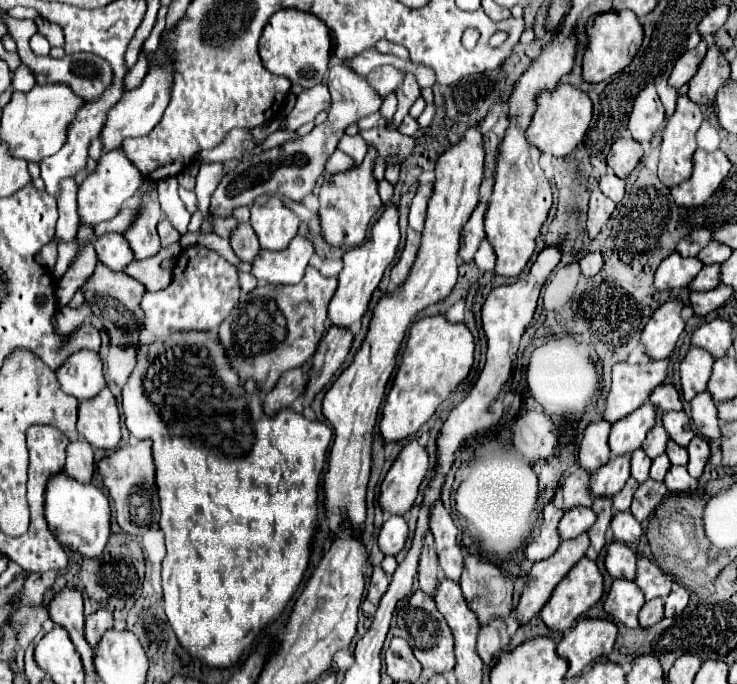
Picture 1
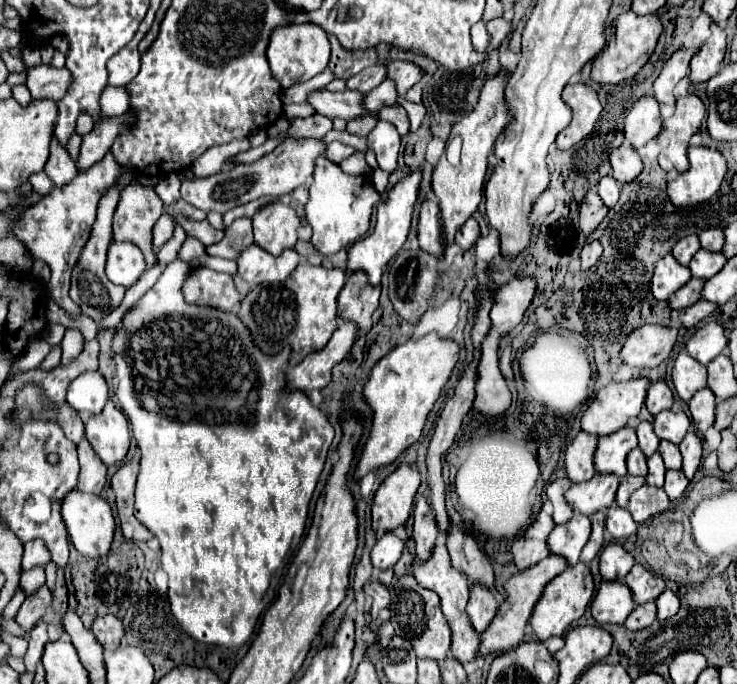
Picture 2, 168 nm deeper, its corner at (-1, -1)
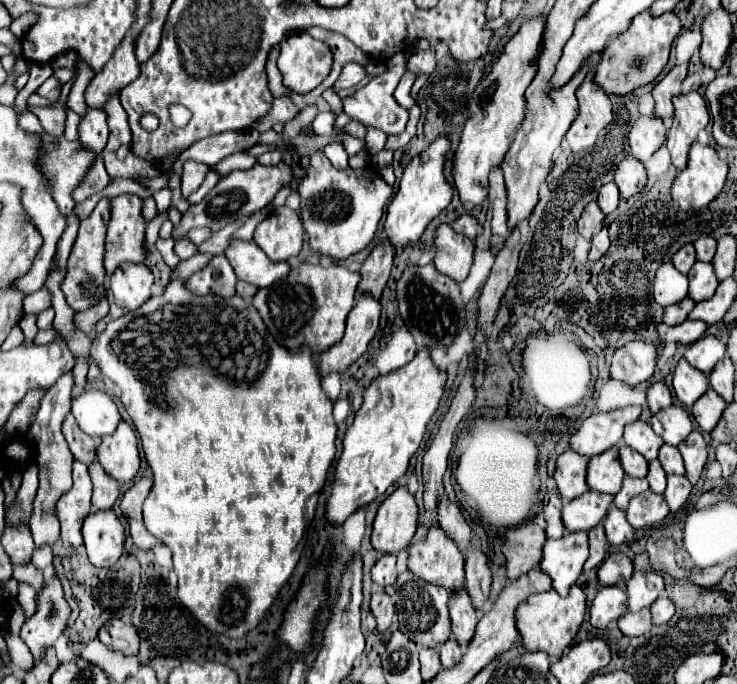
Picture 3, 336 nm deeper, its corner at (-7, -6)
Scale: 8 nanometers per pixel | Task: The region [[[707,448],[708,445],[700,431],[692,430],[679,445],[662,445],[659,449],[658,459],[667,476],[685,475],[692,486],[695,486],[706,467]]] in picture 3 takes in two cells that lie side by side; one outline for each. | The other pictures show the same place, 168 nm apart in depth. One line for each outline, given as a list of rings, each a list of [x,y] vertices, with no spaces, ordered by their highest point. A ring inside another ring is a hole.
[[[692,430],[687,438],[676,445],[680,455],[683,458],[685,466],[685,477],[695,486],[706,467],[708,458],[707,448],[708,445],[705,443],[705,439],[701,436],[700,431]]]
[[[669,444],[662,445],[659,449],[658,459],[667,476],[685,475],[684,461],[676,446]]]

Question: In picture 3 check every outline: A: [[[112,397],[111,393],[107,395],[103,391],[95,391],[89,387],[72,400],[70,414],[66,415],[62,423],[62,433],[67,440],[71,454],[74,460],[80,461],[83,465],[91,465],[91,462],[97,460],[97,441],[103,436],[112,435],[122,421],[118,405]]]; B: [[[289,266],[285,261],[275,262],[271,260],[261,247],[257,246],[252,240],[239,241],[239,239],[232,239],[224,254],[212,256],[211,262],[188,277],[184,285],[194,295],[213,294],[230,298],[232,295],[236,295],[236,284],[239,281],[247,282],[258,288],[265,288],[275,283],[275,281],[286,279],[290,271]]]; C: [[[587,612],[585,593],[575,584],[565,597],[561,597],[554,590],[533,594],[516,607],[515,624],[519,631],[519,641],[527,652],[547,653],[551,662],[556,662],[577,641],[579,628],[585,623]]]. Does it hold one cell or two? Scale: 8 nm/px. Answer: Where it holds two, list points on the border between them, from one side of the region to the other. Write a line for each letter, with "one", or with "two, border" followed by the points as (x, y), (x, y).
A: two, border (70, 414), (73, 415), (80, 428), (97, 440)
B: two, border (224, 254), (231, 268), (238, 281)
C: one

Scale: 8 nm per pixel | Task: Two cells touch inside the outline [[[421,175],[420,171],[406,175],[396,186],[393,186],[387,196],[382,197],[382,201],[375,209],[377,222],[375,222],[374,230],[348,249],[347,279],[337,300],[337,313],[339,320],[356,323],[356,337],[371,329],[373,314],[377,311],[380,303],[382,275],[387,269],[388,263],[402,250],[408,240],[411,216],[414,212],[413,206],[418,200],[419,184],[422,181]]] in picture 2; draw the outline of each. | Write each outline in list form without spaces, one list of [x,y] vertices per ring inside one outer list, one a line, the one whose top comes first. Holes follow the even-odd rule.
[[[420,171],[406,175],[396,186],[393,186],[387,196],[382,197],[382,201],[378,203],[375,209],[377,222],[375,222],[374,230],[370,231],[366,237],[358,240],[348,249],[347,276],[354,273],[364,273],[369,279],[371,286],[377,287],[381,285],[381,278],[387,269],[388,263],[402,250],[403,245],[408,240],[411,216],[414,212],[413,206],[418,200],[419,184],[422,181],[421,175]]]
[[[354,273],[347,276],[344,288],[337,300],[338,319],[356,323],[359,337],[372,327],[372,317],[380,303],[381,286],[371,286],[364,273]]]

